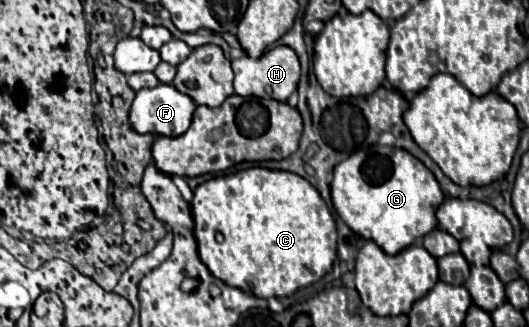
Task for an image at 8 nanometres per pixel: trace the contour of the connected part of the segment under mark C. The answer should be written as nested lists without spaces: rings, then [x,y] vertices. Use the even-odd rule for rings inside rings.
[[[247,168],[211,178],[193,192],[193,222],[199,256],[211,274],[257,298],[291,296],[299,288],[321,280],[337,258],[337,228],[327,204],[305,178],[293,172]],[[215,234],[223,234],[223,242],[217,242]]]

